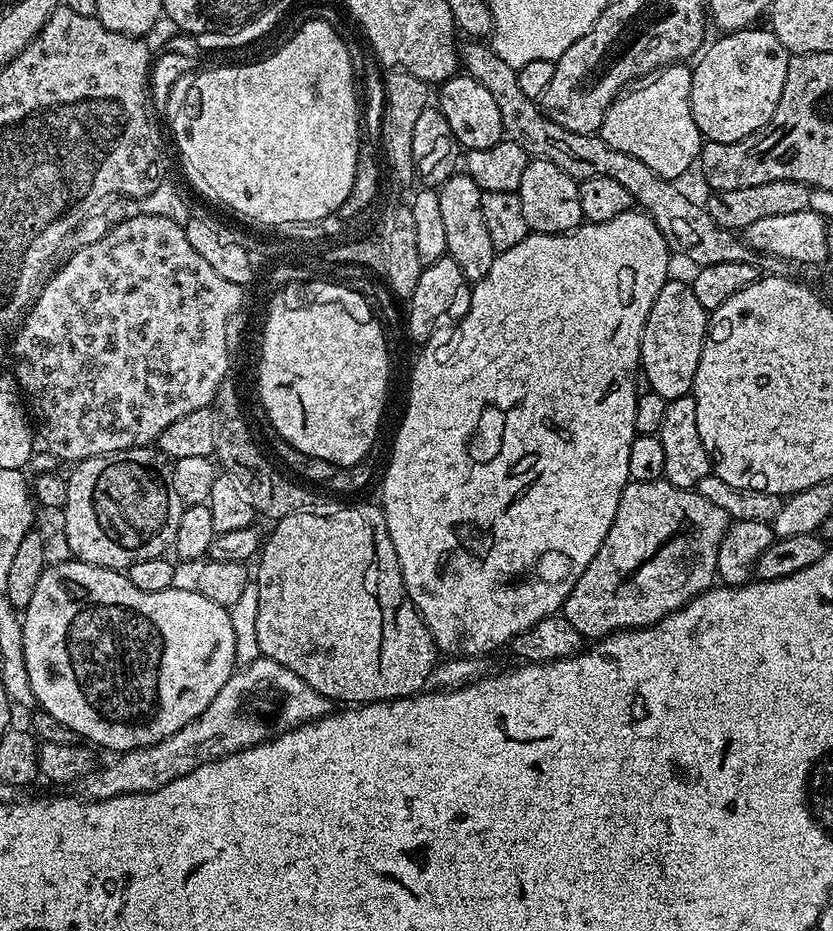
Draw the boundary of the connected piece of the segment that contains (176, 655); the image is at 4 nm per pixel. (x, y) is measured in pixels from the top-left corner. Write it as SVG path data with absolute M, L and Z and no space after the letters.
M75 558L67 559L61 564L52 562L45 567L42 578L38 578L38 586L34 586L34 598L30 598L30 602L22 609L22 646L26 654L26 670L30 673L30 686L34 686L37 705L41 709L44 707L62 727L77 732L81 741L97 749L100 747L108 752L116 752L112 754L154 746L170 738L170 734L182 730L186 722L194 722L194 718L198 718L198 714L202 714L202 710L206 710L206 706L214 702L218 690L226 686L237 667L236 635L231 611L218 606L218 602L210 602L210 598L202 598L202 594L191 587L188 589L173 586L158 594L146 594L138 590L138 586L134 586L134 582L130 582L123 571L94 566Z

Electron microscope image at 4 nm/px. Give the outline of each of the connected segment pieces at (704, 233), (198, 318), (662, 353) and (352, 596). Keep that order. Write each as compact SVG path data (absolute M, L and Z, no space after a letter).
M472 38L459 45L460 68L467 75L473 76L490 94L498 105L498 115L502 118L504 135L509 140L518 142L522 150L528 152L529 157L546 162L554 162L558 170L566 170L577 182L590 178L614 178L618 186L622 186L633 201L662 230L669 249L681 252L688 260L693 260L693 265L705 268L714 262L750 262L768 274L788 276L789 261L780 260L777 256L766 256L755 252L749 244L733 229L724 228L709 214L703 203L695 204L684 192L676 189L673 181L662 178L646 166L646 162L638 162L638 158L630 158L630 154L622 154L622 150L614 150L614 146L606 146L604 139L593 134L574 134L574 130L566 130L558 126L544 113L537 101L526 98L526 93L518 87L518 74L516 69L507 62L502 62L498 54L487 43Z
M154 214L131 216L113 226L101 240L94 242L94 246L75 249L71 253L72 257L45 279L40 289L40 297L34 301L22 323L15 329L17 332L16 341L12 344L12 360L16 363L16 380L31 415L40 419L39 439L44 439L49 450L60 460L79 462L91 456L151 445L159 441L160 436L171 424L186 418L186 414L194 414L194 410L209 407L215 401L221 384L229 379L228 367L232 364L232 347L235 346L236 339L240 336L240 327L244 324L245 289L222 278L198 251L190 246L190 241L184 233L184 224L170 222L170 218L158 218Z
M670 278L658 290L658 298L654 298L654 306L650 306L650 314L646 318L646 326L640 339L640 368L649 379L653 392L657 392L663 400L673 400L689 395L692 391L694 374L698 370L698 358L702 354L704 335L708 333L709 313L705 312L702 302L694 294L691 283L687 279Z
M345 503L331 515L319 515L310 511L292 513L275 521L271 527L272 533L269 536L267 533L258 553L260 565L254 568L254 583L258 590L258 646L261 657L294 670L294 674L298 674L298 678L302 678L302 682L310 685L318 695L325 696L330 702L341 700L341 705L344 706L375 704L377 700L400 700L403 696L417 695L429 683L432 669L438 663L438 649L424 619L420 617L420 612L408 597L398 554L386 526L383 507Z

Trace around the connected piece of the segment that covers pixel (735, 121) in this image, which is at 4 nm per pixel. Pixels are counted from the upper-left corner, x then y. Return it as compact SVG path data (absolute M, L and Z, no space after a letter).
M749 26L739 32L717 35L717 40L713 44L711 41L695 61L688 100L704 140L738 142L762 130L774 118L774 110L778 110L790 53L771 30L760 27Z

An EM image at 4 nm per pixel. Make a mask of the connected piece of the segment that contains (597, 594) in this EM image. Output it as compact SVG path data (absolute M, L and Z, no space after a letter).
M665 479L629 482L622 490L618 514L614 514L614 522L610 522L610 530L602 546L598 546L598 554L594 554L590 566L582 570L578 582L574 582L564 600L562 615L566 622L570 622L580 636L592 642L614 632L658 623L662 617L676 612L683 604L689 604L695 596L713 587L717 579L718 546L729 523L726 510L718 510L718 506L706 502L706 498L693 489L676 488Z

